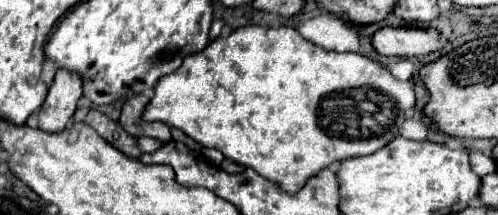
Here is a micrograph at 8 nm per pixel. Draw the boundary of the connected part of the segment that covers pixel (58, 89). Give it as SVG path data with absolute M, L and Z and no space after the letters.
M59 69L49 87L47 99L41 105L39 127L51 133L63 131L75 113L81 95L81 77L77 77L77 73L67 73L67 69Z

